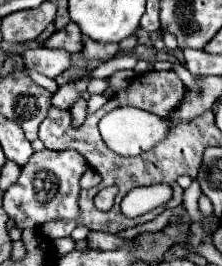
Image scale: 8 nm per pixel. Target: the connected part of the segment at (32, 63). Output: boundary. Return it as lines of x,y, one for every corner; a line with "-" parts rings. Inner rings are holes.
36,48
24,52
22,60
24,60
24,68
36,70
48,78
56,78
58,74
70,68
70,54
66,50

